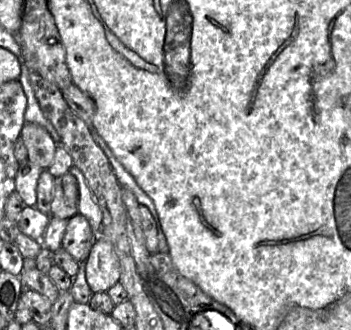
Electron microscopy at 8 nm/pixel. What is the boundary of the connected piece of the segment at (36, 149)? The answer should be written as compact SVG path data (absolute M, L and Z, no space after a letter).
M25 122L20 137L27 149L27 159L47 170L56 150L56 143L48 131L36 123Z

